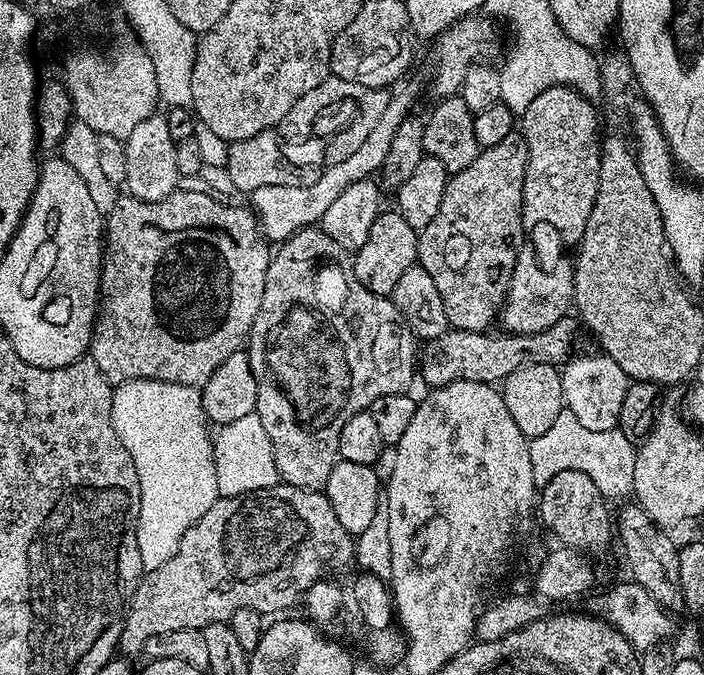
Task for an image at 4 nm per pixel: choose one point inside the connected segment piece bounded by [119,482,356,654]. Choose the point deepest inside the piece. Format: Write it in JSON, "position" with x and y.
{"position":[262,550]}

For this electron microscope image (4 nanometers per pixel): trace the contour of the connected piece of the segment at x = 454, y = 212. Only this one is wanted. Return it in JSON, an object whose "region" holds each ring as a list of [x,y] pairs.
{"region":[[[519,130],[506,134],[495,146],[483,149],[466,170],[449,175],[446,194],[442,194],[442,206],[438,206],[434,222],[419,229],[418,263],[434,278],[452,328],[488,332],[491,324],[497,323],[508,298],[516,259],[526,244],[522,190],[527,157],[526,138]]]}

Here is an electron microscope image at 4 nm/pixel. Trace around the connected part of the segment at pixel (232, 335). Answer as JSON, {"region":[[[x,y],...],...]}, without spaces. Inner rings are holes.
{"region":[[[177,190],[158,202],[146,202],[124,194],[116,201],[116,205],[106,214],[106,231],[104,233],[104,266],[100,273],[100,303],[96,310],[96,322],[92,325],[92,342],[90,358],[102,370],[102,374],[114,386],[125,380],[165,380],[175,384],[191,384],[202,386],[230,358],[230,354],[241,351],[245,347],[248,336],[254,326],[254,318],[258,318],[258,310],[262,306],[262,294],[266,290],[266,270],[273,258],[268,252],[266,243],[251,207],[235,208],[232,204],[223,204],[204,192],[183,192]]]}

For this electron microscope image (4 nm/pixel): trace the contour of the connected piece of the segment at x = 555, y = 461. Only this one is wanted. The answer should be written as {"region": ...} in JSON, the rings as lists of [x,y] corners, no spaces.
{"region":[[[563,407],[552,426],[529,441],[528,449],[537,485],[543,486],[565,470],[580,470],[593,478],[605,499],[629,497],[633,493],[637,447],[617,428],[610,431],[589,430],[572,410]]]}

